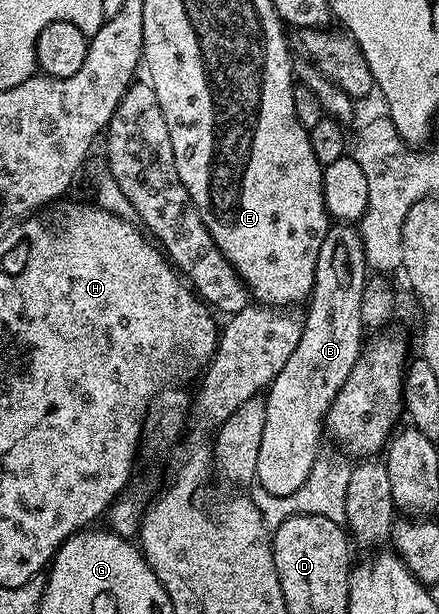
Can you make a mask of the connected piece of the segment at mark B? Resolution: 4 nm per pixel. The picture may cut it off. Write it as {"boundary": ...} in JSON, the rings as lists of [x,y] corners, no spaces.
{"boundary":[[[351,222],[332,223],[317,254],[315,281],[309,297],[311,306],[305,311],[301,342],[289,354],[289,362],[285,362],[265,396],[265,434],[261,434],[255,480],[271,498],[296,492],[301,482],[309,478],[313,462],[321,455],[319,439],[325,436],[327,412],[365,347],[361,300],[368,277],[360,229]]]}

